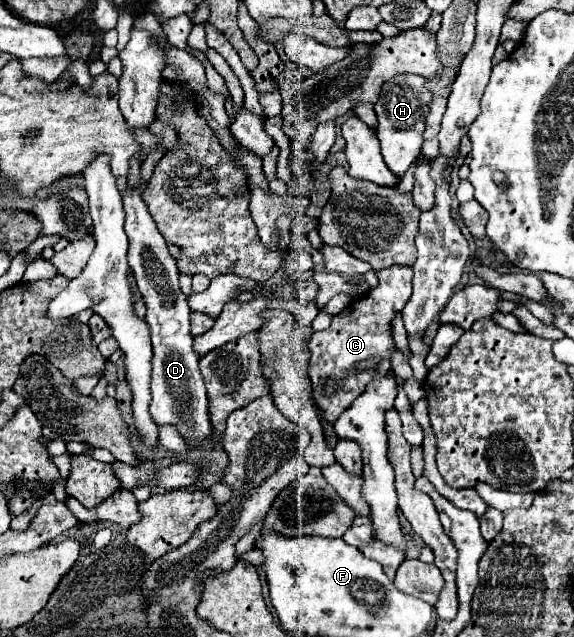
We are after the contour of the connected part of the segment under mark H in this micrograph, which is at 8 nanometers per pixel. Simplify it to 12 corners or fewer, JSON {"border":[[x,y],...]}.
{"border":[[393,76],[375,104],[387,168],[403,178],[421,154],[429,90]]}

